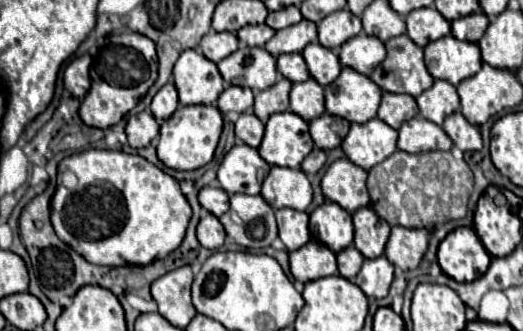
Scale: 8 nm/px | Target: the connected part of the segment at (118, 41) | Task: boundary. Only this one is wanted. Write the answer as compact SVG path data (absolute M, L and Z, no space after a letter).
M139 33L113 35L109 43L95 55L91 67L91 89L81 101L79 117L89 127L109 129L129 113L141 97L149 91L157 77L157 53L155 43Z

